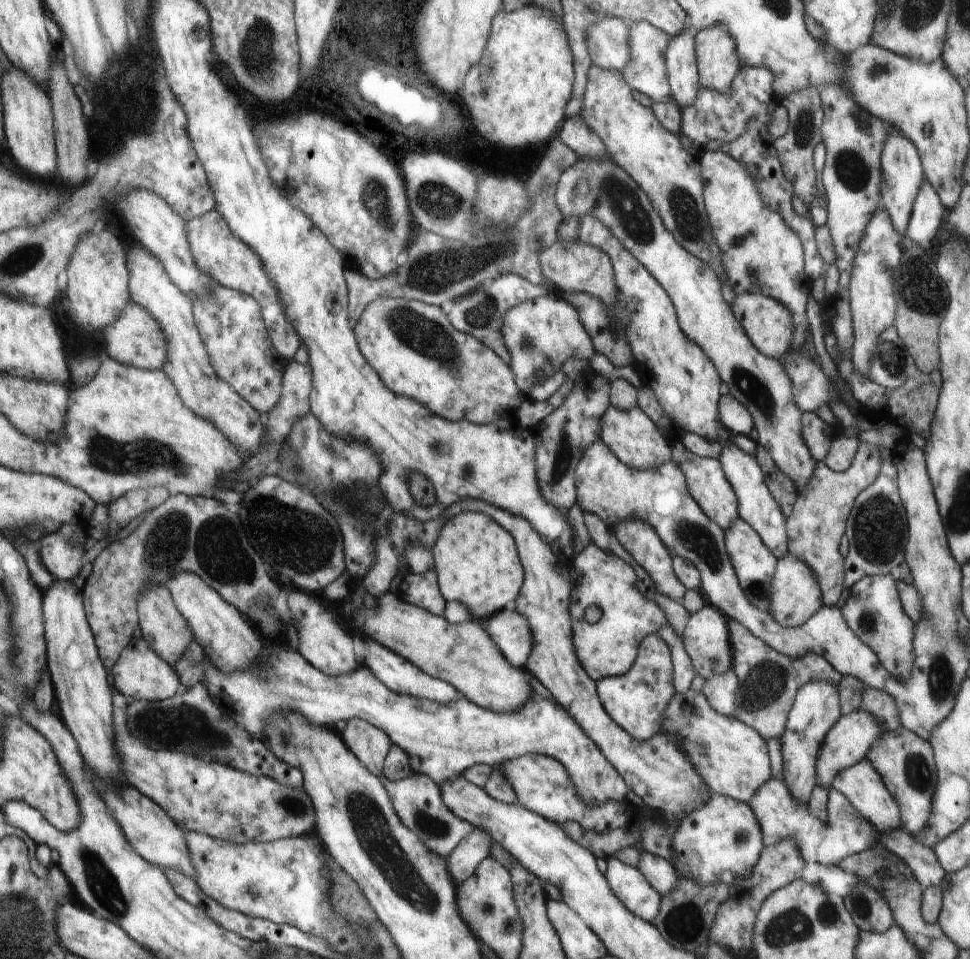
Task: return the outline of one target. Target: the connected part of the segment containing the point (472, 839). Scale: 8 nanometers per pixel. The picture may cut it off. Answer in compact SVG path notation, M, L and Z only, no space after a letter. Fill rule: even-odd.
M475 828L453 848L453 852L445 858L445 868L455 886L465 882L475 872L481 860L489 858L491 842L493 842L491 834L487 834L481 828Z

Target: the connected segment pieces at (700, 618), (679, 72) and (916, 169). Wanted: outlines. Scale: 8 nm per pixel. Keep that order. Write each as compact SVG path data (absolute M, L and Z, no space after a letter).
M705 604L705 608L701 608L699 612L691 614L687 620L687 626L683 630L683 646L687 656L691 658L691 664L695 668L695 672L701 678L711 678L713 674L723 674L725 670L731 670L733 666L733 654L731 654L731 640L729 640L729 620L725 618L725 614L721 614L717 608L713 608L711 604Z
M685 30L681 36L673 38L665 52L667 82L673 94L673 102L685 110L699 94L699 72L695 56L695 32Z
M887 128L887 130L889 130L887 140L885 140L883 150L881 150L881 200L879 200L879 208L883 208L889 214L895 232L905 236L905 228L907 228L909 218L911 218L911 206L913 206L913 200L919 192L919 186L925 182L925 174L923 174L923 166L921 166L919 152L917 152L915 144L911 140L903 138L903 134L899 134L899 130L895 130L895 128Z

